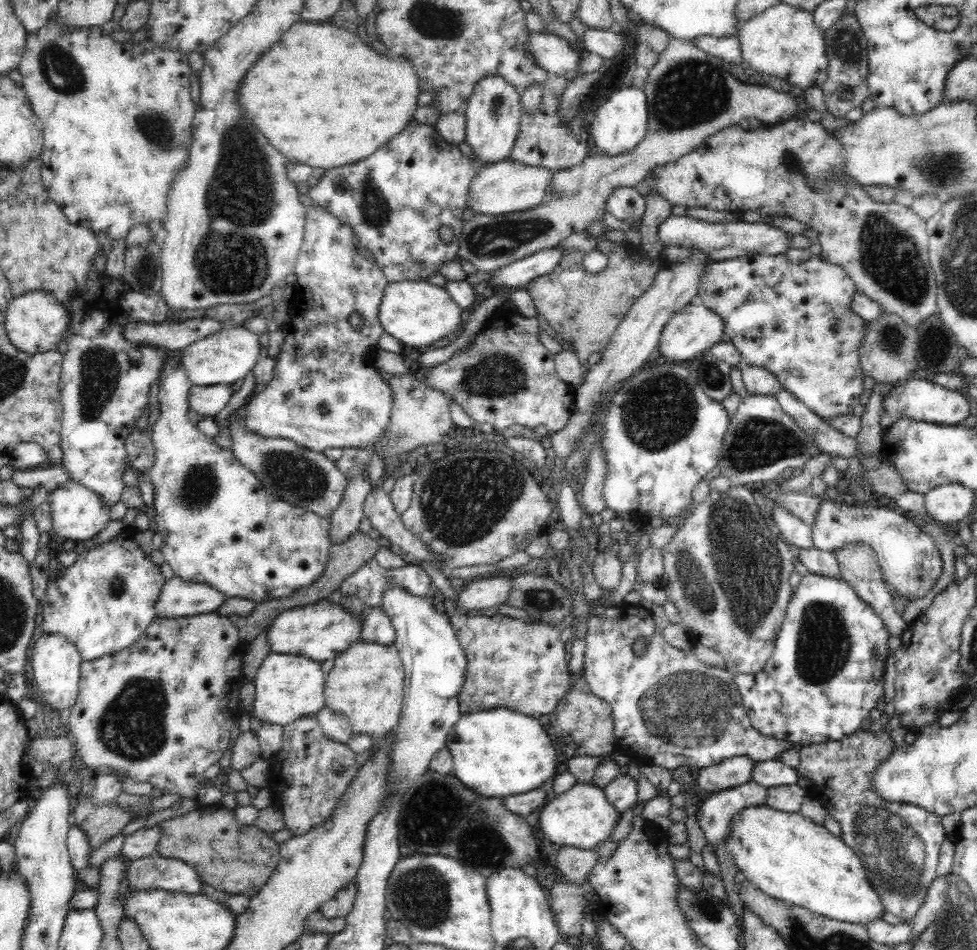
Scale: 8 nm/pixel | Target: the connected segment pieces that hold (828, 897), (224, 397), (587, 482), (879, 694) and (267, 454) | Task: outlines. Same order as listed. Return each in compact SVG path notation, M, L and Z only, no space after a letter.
M766 804L746 806L732 816L724 848L728 860L737 868L736 872L740 871L756 889L772 898L802 906L835 921L853 924L866 925L868 920L880 919L884 912L885 906L870 886L861 858L840 837L833 836L825 826L814 823L800 811L788 813Z
M218 384L214 386L193 386L189 394L189 410L205 416L218 414L237 392L232 385Z
M594 446L590 458L588 458L588 471L585 472L584 484L581 488L581 500L586 506L587 512L601 514L606 509L604 497L602 497L602 482L604 480L604 457L599 446Z
M808 572L806 575L802 576L797 588L792 590L790 602L788 602L780 630L778 630L778 634L775 638L775 650L766 666L764 666L764 669L762 669L762 672L758 674L736 674L732 676L735 688L738 690L743 705L746 708L746 713L750 716L752 727L762 735L772 736L780 740L788 740L794 742L798 747L839 741L850 736L850 734L853 734L856 730L864 728L864 721L866 718L869 718L870 710L876 706L877 702L883 700L885 661L887 656L893 654L893 651L888 651L886 644L888 638L890 638L890 635L888 635L888 630L884 627L882 619L874 613L870 605L862 601L855 590L846 581L839 581L834 577L824 577Z
M255 385L250 395L228 416L228 429L230 433L231 454L244 469L254 473L260 487L264 488L270 497L288 502L291 505L302 507L321 517L330 517L338 508L344 496L348 478L338 470L335 462L329 460L322 453L316 453L308 448L296 445L287 438L268 438L248 430L243 425L243 414L247 404L258 394L260 387Z

